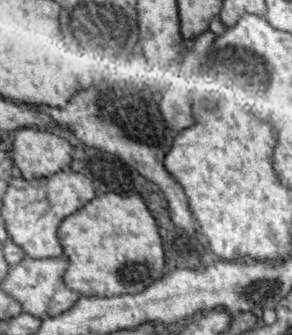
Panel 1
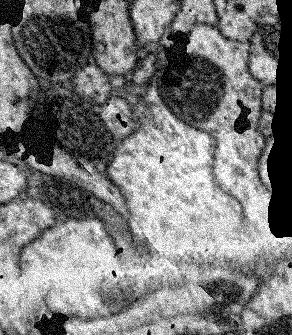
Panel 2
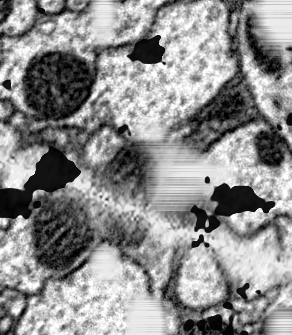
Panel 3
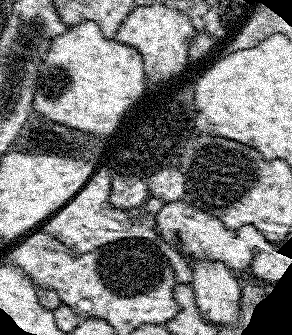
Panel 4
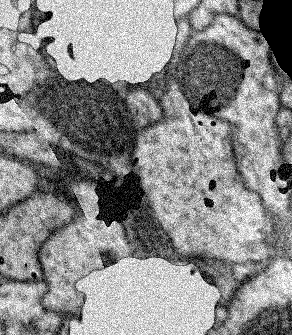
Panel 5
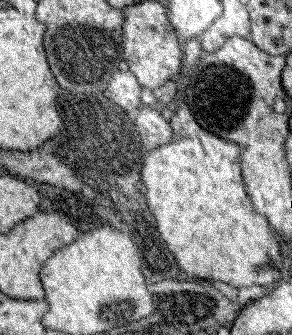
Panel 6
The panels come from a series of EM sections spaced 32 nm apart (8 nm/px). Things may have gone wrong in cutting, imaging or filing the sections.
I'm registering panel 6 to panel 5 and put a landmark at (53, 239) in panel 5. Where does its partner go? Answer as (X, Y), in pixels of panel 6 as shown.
(55, 259)

